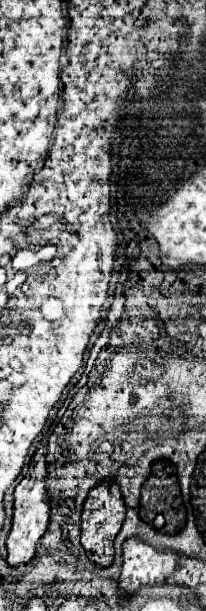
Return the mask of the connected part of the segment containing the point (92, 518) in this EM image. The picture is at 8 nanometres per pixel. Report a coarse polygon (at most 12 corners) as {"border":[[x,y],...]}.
{"border":[[119,487],[91,489],[81,515],[81,545],[97,567],[113,563],[125,519]]}

